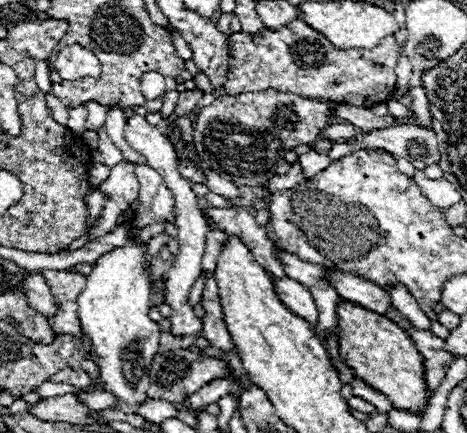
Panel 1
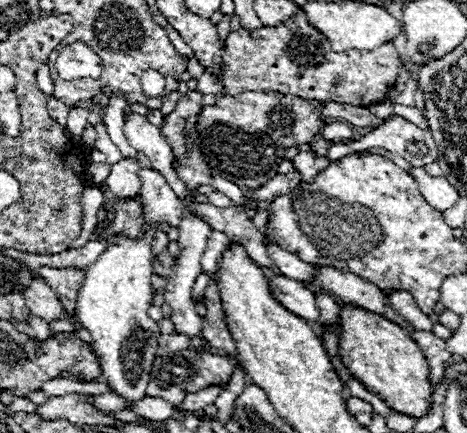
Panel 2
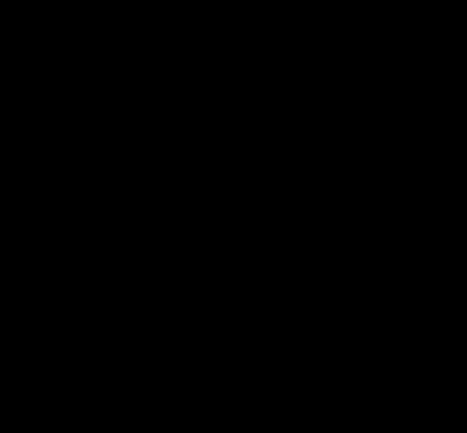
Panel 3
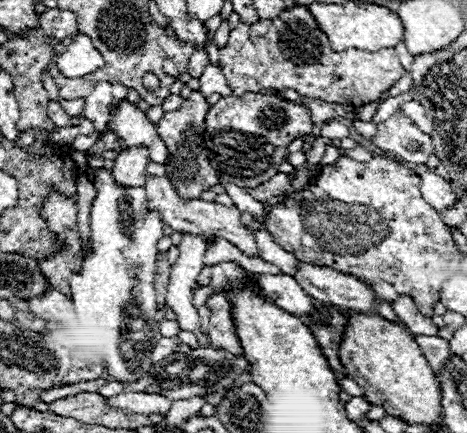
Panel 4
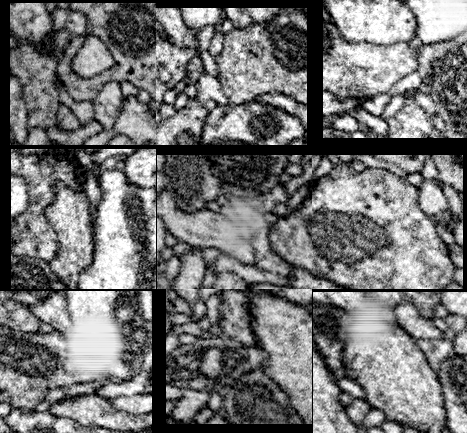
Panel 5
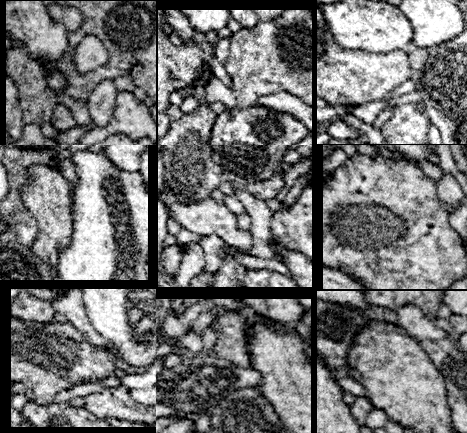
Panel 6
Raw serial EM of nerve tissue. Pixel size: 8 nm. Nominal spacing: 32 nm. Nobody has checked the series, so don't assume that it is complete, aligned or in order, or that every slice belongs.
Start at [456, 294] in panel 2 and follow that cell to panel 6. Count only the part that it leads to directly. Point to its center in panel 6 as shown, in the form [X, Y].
[465, 297]

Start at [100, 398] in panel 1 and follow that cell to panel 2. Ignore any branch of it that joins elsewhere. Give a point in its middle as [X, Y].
[109, 402]

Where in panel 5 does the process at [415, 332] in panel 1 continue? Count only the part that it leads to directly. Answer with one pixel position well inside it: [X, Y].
[438, 351]

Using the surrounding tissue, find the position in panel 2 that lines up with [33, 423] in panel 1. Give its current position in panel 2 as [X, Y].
[33, 423]

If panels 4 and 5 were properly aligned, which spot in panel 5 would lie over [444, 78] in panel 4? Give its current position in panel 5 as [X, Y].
[455, 71]

